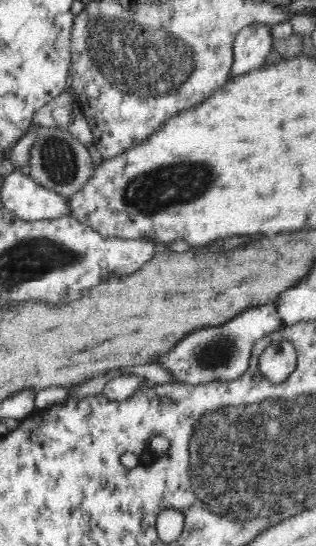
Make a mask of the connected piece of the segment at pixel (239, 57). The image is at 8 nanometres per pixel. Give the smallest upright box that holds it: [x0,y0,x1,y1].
[228,23,273,79]

